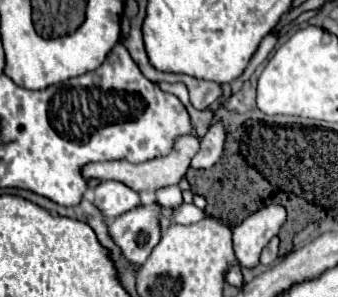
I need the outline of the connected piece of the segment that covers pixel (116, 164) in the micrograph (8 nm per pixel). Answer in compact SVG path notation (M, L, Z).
M181 135L175 139L175 145L169 155L157 157L153 161L143 163L129 163L129 161L101 161L101 163L89 163L81 167L81 175L85 179L99 179L99 181L121 181L127 187L131 187L137 193L155 193L159 187L165 185L179 185L181 177L187 175L191 157L199 151L199 139L195 135Z

